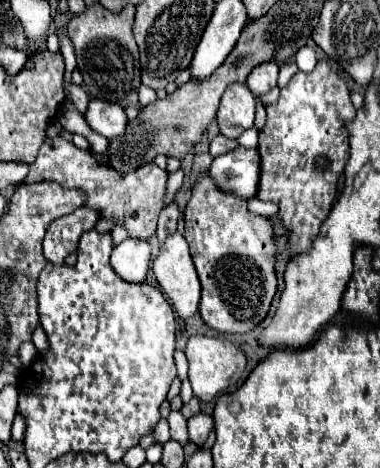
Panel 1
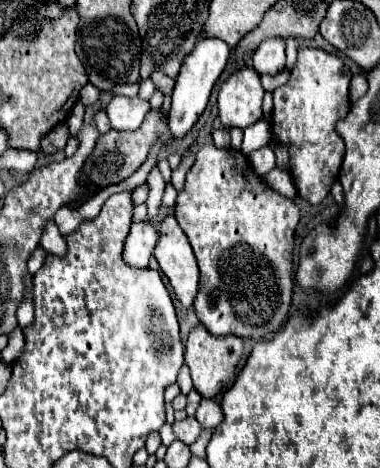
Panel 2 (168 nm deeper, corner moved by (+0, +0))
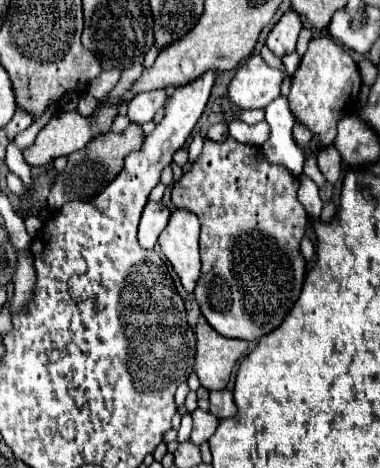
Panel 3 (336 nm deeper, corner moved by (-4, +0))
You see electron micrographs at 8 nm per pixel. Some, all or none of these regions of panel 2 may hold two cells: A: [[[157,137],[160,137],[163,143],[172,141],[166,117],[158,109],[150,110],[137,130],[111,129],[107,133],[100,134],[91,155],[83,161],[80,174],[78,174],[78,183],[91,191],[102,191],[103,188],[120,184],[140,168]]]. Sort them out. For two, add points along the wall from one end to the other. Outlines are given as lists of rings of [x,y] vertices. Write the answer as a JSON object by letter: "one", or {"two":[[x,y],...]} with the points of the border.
{"A":"one"}

